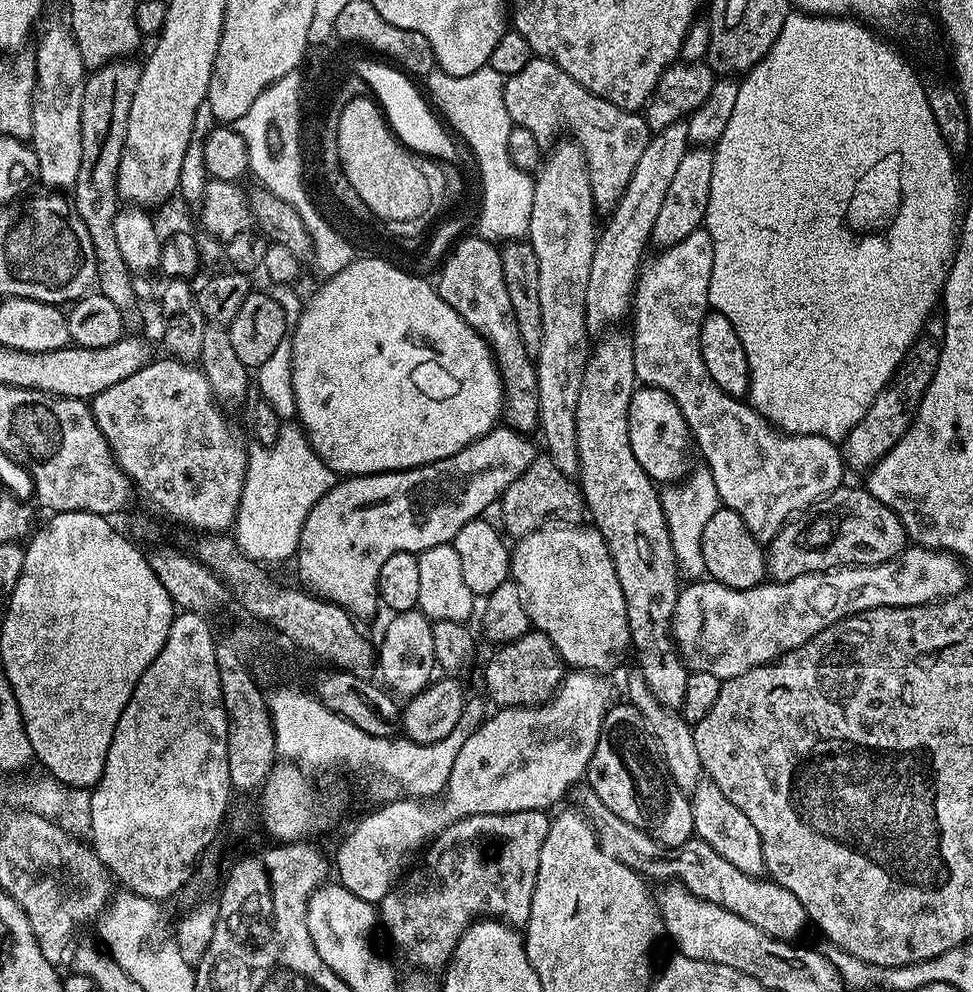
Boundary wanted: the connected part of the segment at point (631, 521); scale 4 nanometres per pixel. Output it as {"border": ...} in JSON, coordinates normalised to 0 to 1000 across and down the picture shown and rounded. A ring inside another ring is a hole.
{"border":[[[637,333],[626,334],[612,344],[594,393],[594,491],[599,500],[599,511],[608,519],[607,527],[625,547],[631,575],[643,603],[647,653],[651,658],[654,656],[654,669],[658,672],[655,673],[656,680],[664,683],[664,692],[668,692],[668,700],[672,700],[676,708],[695,716],[705,701],[705,683],[709,676],[702,661],[695,656],[695,647],[691,644],[691,620],[697,600],[695,559],[689,546],[687,527],[678,509],[675,489],[664,478],[664,474],[656,470],[656,462],[652,462],[652,454],[647,450],[645,406],[654,395],[656,384],[652,373],[649,338],[641,336],[640,339],[633,334]]]}

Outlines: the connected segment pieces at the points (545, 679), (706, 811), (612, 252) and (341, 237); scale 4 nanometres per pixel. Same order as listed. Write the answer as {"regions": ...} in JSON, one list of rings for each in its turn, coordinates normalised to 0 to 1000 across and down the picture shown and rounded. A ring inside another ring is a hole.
{"regions":[[[[544,635],[536,643],[513,650],[497,673],[501,705],[514,714],[545,714],[562,710],[571,700],[582,680],[582,670],[561,639]],[[506,705],[506,706],[505,706]]],[[[727,784],[719,785],[715,795],[710,798],[709,805],[711,833],[717,846],[742,861],[742,865],[746,865],[750,873],[763,877],[763,881],[784,884],[783,849],[779,837],[775,837],[775,832],[771,830],[771,825],[767,825],[767,821],[763,821],[763,817],[758,817],[758,813],[754,813],[754,808],[750,808],[750,804],[746,804],[746,800],[742,800],[742,796],[738,796],[738,792],[734,792],[734,788]]],[[[702,121],[693,123],[693,127],[684,127],[684,131],[667,136],[664,151],[660,151],[660,159],[656,159],[656,167],[652,167],[652,175],[647,175],[647,183],[628,211],[629,219],[625,227],[620,227],[613,243],[613,251],[606,264],[606,284],[602,284],[602,329],[605,340],[613,341],[624,336],[636,325],[637,321],[646,316],[647,307],[654,292],[654,279],[660,268],[662,248],[667,244],[672,232],[672,224],[680,212],[680,204],[684,201],[684,192],[689,189],[701,159],[708,151],[707,126]]],[[[303,75],[294,79],[286,79],[265,99],[261,99],[261,107],[249,115],[240,126],[243,133],[249,137],[255,152],[255,168],[258,176],[268,181],[272,191],[296,204],[309,217],[314,232],[322,242],[323,270],[330,274],[330,279],[336,280],[356,272],[362,266],[364,255],[357,237],[344,231],[339,224],[333,222],[332,216],[324,216],[313,202],[308,190],[307,162],[304,157],[304,78]]]]}

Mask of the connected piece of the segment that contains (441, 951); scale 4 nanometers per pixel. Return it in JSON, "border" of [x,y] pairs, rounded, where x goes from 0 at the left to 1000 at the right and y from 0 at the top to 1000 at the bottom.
{"border":[[[562,818],[491,821],[467,829],[439,852],[436,868],[432,872],[429,870],[388,912],[388,926],[397,936],[398,947],[400,944],[411,955],[412,962],[428,975],[424,977],[455,977],[465,967],[465,959],[477,939],[494,925],[509,925],[531,938],[542,932],[553,885],[553,861],[557,861],[557,849],[561,849],[564,830]]]}

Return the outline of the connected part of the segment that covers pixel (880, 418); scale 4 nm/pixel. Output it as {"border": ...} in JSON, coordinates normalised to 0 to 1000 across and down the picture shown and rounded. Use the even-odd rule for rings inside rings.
{"border":[[[959,318],[958,322],[950,328],[945,341],[935,349],[925,368],[922,369],[917,384],[912,387],[898,401],[894,413],[874,433],[874,438],[865,445],[865,459],[868,473],[885,478],[891,477],[915,454],[919,454],[921,447],[935,433],[941,420],[943,409],[960,381],[960,373],[964,373],[964,361],[968,357],[970,348],[970,321],[969,318]]]}

